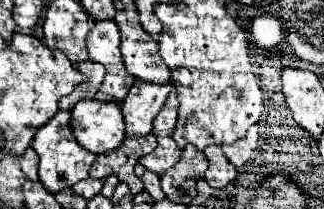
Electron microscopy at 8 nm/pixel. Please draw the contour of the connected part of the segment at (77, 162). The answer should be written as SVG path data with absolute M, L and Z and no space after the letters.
M57 112L33 138L33 150L39 154L39 180L49 192L59 192L65 186L73 186L89 176L89 168L95 162L95 154L87 152L75 138L71 128L71 112Z

